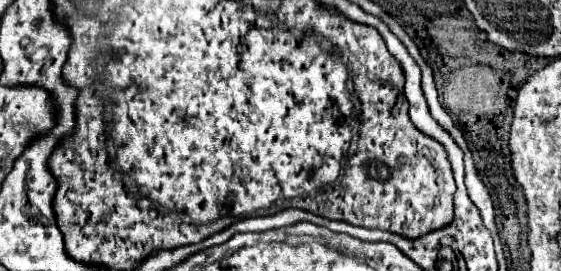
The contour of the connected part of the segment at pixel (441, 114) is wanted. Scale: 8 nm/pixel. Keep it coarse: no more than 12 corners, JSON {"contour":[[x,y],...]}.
{"contour":[[432,78],[432,90],[424,90],[430,114],[444,126],[464,150],[464,134],[460,126],[438,102],[436,84]]}

